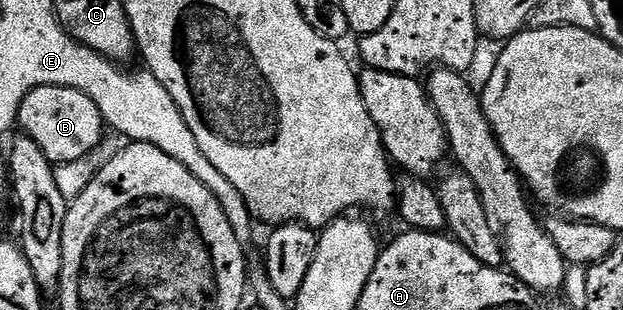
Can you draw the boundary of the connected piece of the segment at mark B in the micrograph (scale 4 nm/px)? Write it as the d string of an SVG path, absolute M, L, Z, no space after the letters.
M41 86L28 92L18 109L16 126L21 133L40 144L40 152L48 156L51 164L88 156L88 152L99 146L104 137L100 108L96 108L96 104L92 104L84 92L76 92L76 88L67 86Z

